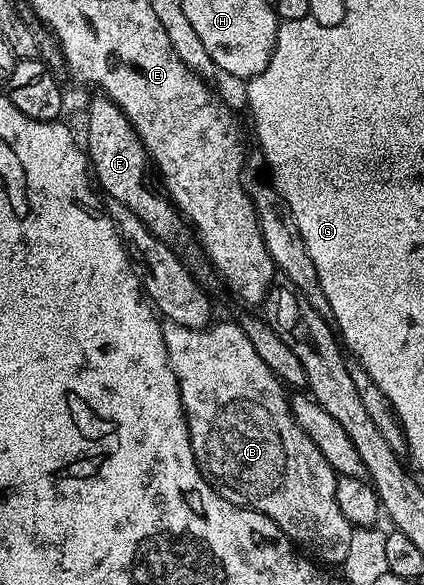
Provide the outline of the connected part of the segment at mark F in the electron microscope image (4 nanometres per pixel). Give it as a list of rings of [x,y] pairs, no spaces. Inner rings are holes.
[[[102,92],[94,96],[96,98],[87,106],[85,153],[98,189],[108,199],[125,204],[125,207],[145,224],[153,236],[159,237],[172,248],[180,248],[179,246],[186,244],[187,234],[189,238],[187,219],[180,214],[174,202],[162,189],[154,190],[151,186],[143,186],[143,181],[147,178],[147,166],[149,170],[147,149],[143,147],[143,142],[137,136],[133,124],[127,119],[125,112],[121,112],[119,105]]]

